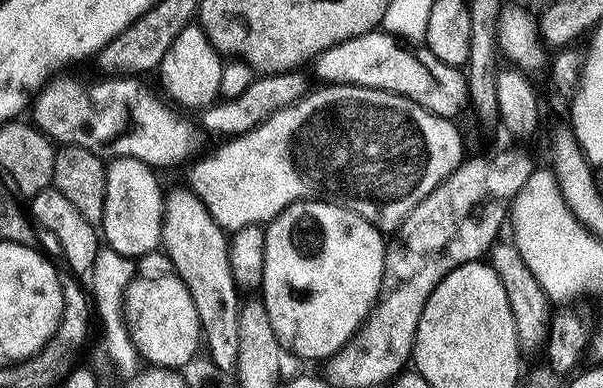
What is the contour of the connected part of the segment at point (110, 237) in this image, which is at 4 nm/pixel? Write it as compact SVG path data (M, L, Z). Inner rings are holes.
M115 158L106 165L107 196L100 229L108 249L120 255L143 258L162 245L161 225L165 222L165 198L157 183L154 167L134 158Z

